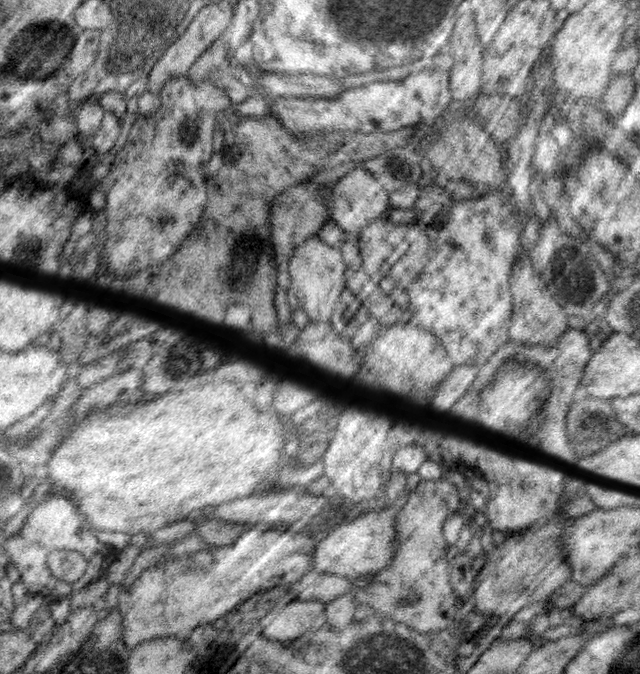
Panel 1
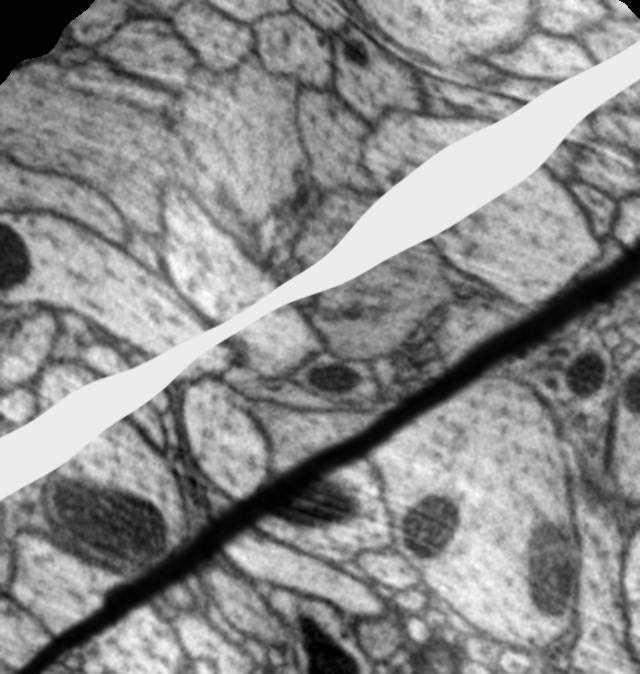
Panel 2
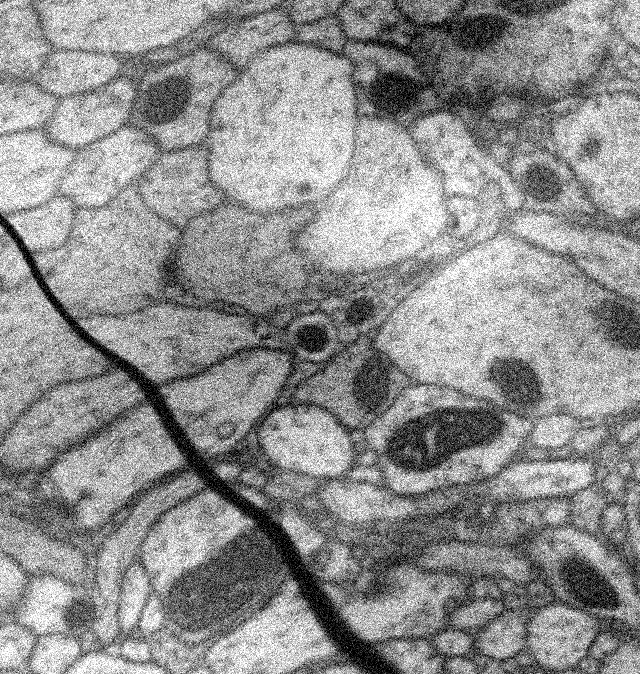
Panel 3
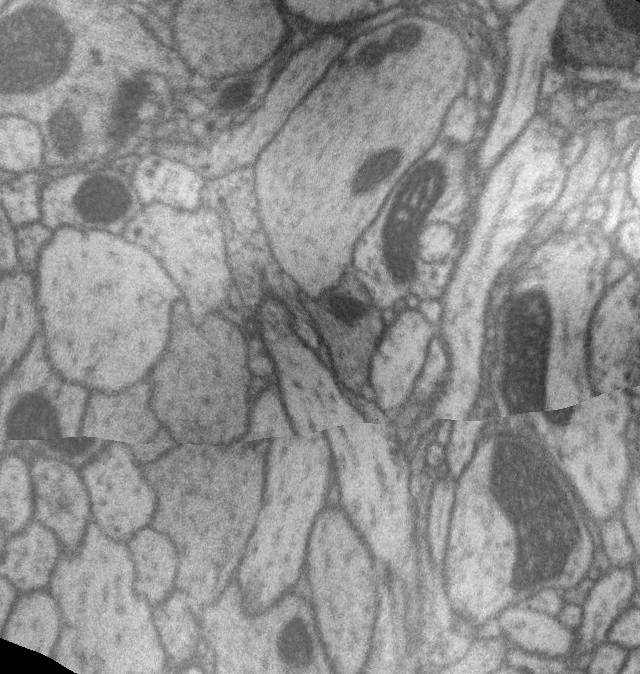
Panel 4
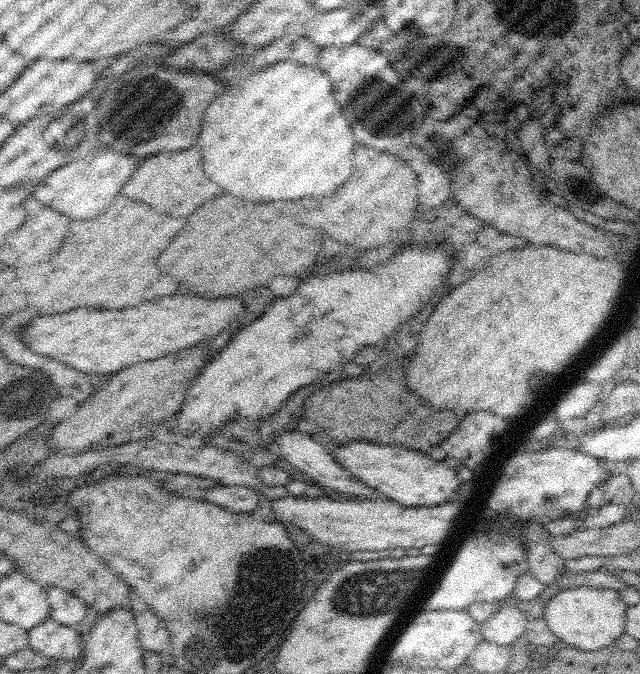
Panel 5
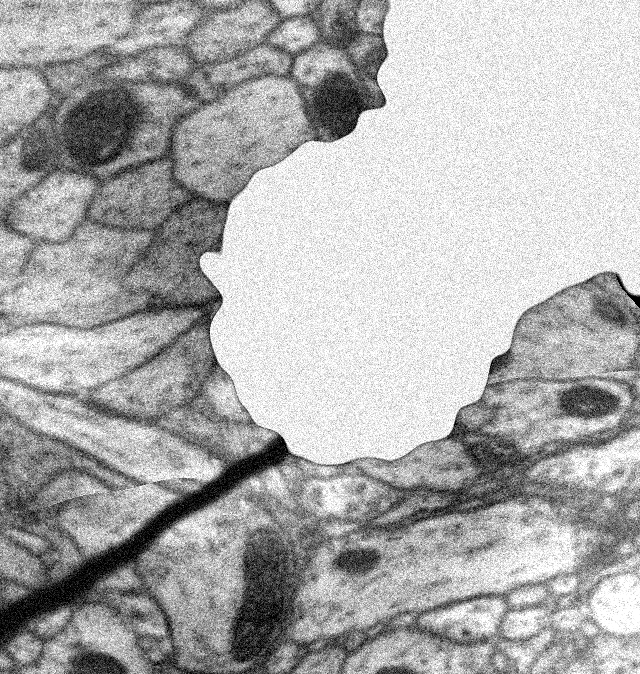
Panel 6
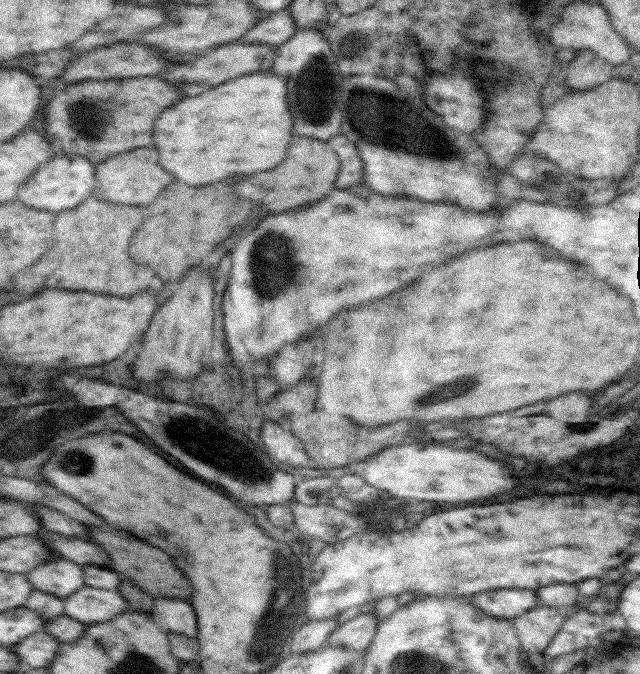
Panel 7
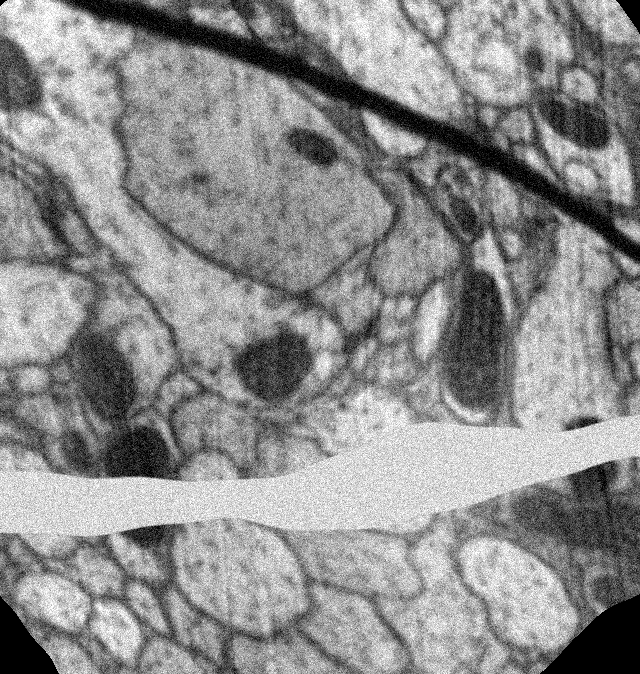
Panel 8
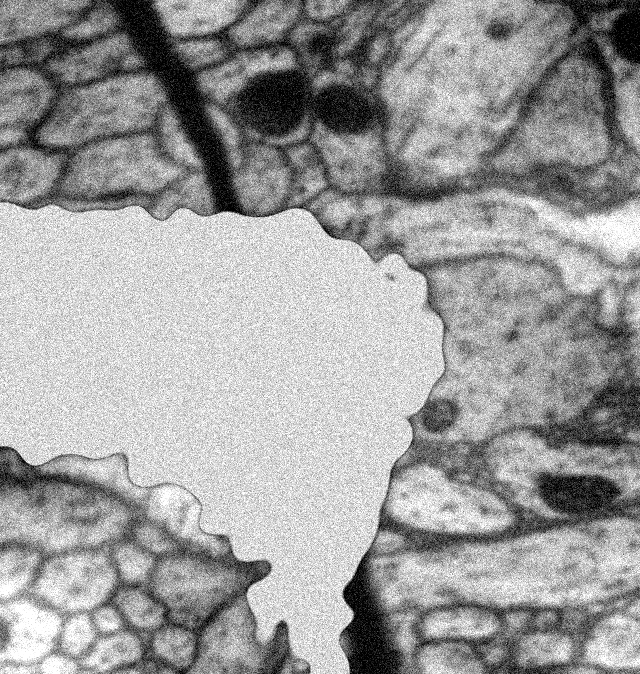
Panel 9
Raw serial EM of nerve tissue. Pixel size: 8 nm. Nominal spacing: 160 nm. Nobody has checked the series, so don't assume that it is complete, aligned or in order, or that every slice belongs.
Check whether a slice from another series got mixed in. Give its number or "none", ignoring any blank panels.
1

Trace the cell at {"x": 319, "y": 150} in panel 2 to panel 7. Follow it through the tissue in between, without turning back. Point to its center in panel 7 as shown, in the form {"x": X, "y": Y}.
{"x": 136, "y": 178}

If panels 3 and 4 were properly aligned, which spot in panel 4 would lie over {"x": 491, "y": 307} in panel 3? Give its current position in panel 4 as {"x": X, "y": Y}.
{"x": 312, "y": 174}

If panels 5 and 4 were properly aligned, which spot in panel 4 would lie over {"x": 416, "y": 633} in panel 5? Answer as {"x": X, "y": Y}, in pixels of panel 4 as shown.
{"x": 615, "y": 319}

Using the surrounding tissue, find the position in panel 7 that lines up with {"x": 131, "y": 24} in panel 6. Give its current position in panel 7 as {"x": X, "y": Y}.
{"x": 134, "y": 17}

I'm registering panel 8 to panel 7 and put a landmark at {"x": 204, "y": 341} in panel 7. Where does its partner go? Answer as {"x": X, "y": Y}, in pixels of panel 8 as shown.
{"x": 382, "y": 397}

